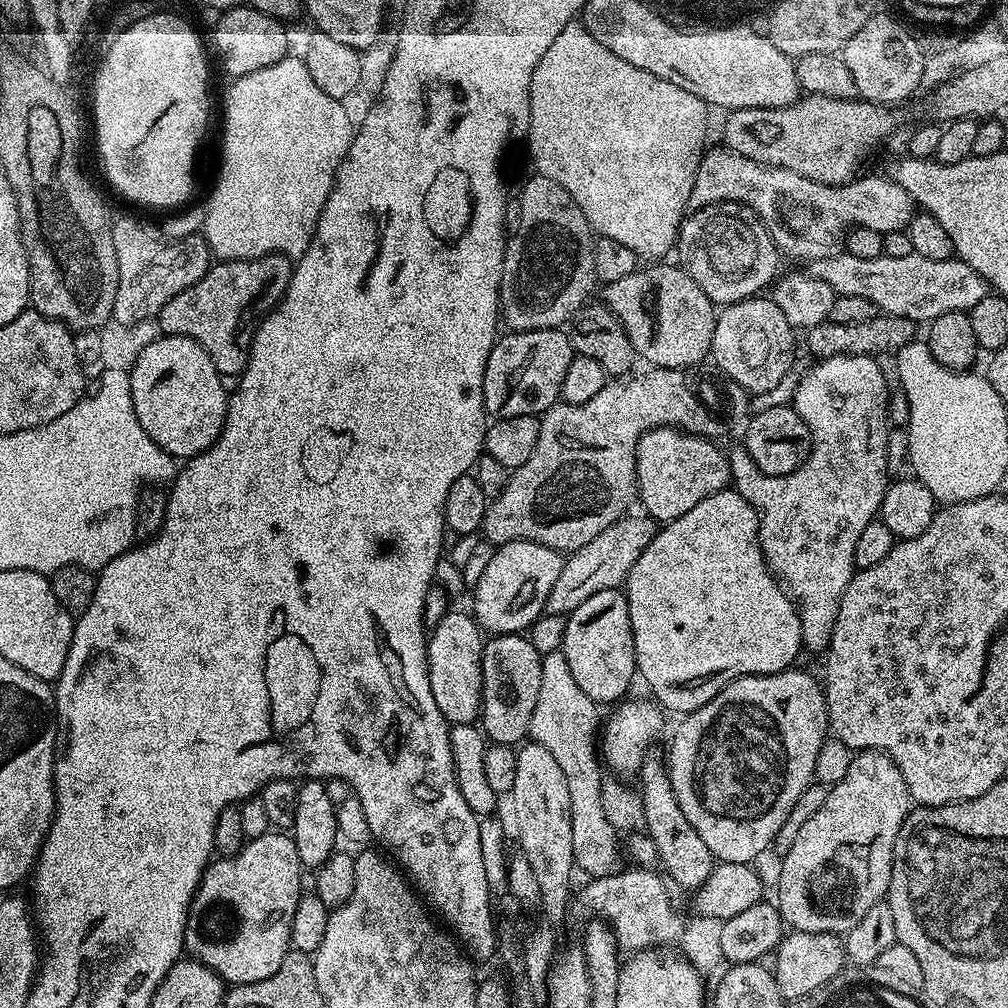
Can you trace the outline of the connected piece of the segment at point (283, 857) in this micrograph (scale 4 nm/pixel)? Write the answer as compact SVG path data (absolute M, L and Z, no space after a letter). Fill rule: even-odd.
M269 830L262 838L248 840L240 852L233 856L220 856L213 859L200 879L198 890L188 910L188 925L184 935L187 955L214 970L220 979L229 985L253 984L270 978L282 958L290 950L290 922L294 922L294 906L298 906L302 865L298 858L296 842L284 830Z

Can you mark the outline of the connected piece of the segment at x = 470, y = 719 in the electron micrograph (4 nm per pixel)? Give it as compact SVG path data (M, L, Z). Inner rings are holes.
M450 610L438 622L436 628L431 629L427 637L430 694L434 694L434 702L449 725L476 724L480 714L480 703L484 701L482 654L486 640L480 625L467 611L465 612Z

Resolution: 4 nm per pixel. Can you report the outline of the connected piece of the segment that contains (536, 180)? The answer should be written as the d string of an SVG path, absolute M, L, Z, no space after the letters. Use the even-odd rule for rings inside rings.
M532 174L532 177L521 186L518 207L520 210L520 224L511 233L504 249L504 269L500 279L500 310L503 323L508 323L507 327L514 332L533 332L543 328L560 328L567 325L572 317L589 303L590 297L588 295L591 294L592 287L597 287L598 284L596 271L594 270L594 233L592 227L588 225L586 214L582 214L582 210L578 210L574 198L570 198L570 194L566 194L566 190L562 190L562 186L558 186L558 182L539 174Z

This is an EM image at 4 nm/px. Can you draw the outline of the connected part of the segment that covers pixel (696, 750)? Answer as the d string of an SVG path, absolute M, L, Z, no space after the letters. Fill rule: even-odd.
M785 670L769 676L740 676L730 681L715 698L706 702L706 706L687 713L672 736L672 745L668 748L668 756L666 755L666 767L672 789L678 798L678 806L682 806L682 814L686 814L686 822L690 822L694 830L698 830L698 838L702 838L702 842L710 846L713 857L717 861L726 864L752 864L755 856L762 855L764 851L767 853L771 849L772 839L778 834L778 830L782 830L790 810L794 810L794 802L798 802L798 798L802 798L802 794L808 789L808 785L813 783L814 762L818 762L818 752L822 750L824 741L830 736L828 707L821 681L817 677L815 680L808 672L796 671Z

